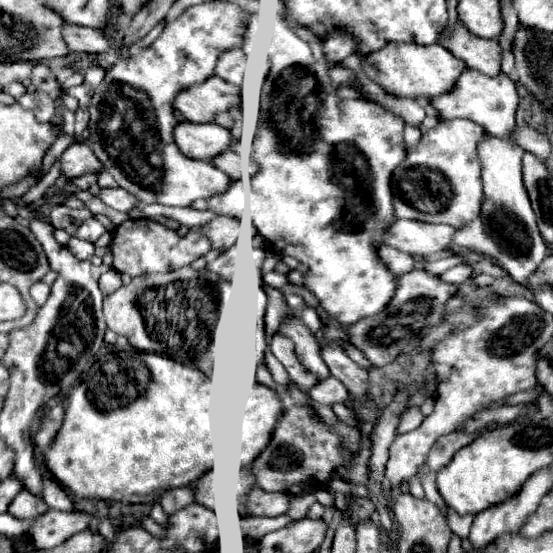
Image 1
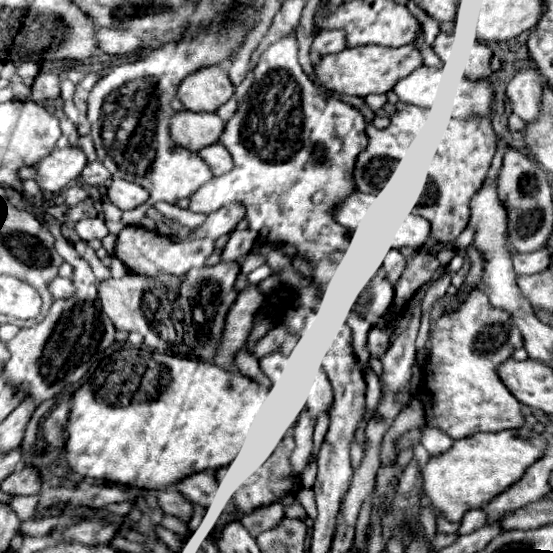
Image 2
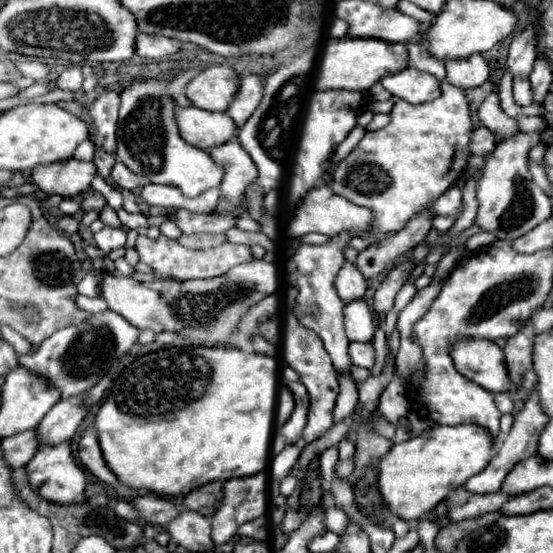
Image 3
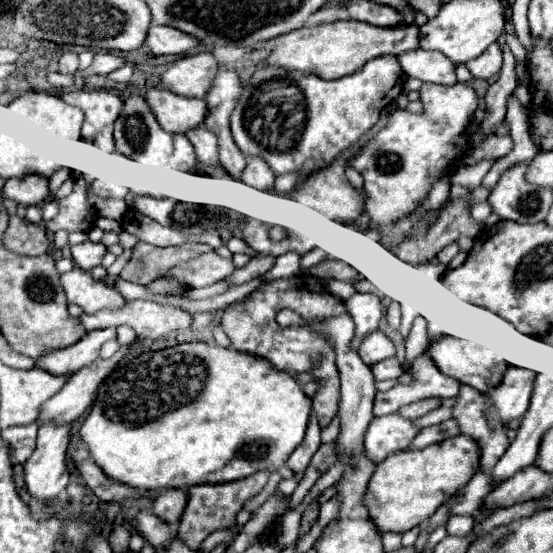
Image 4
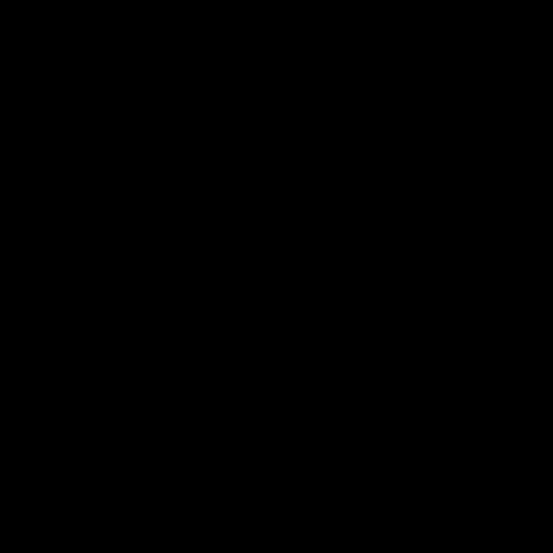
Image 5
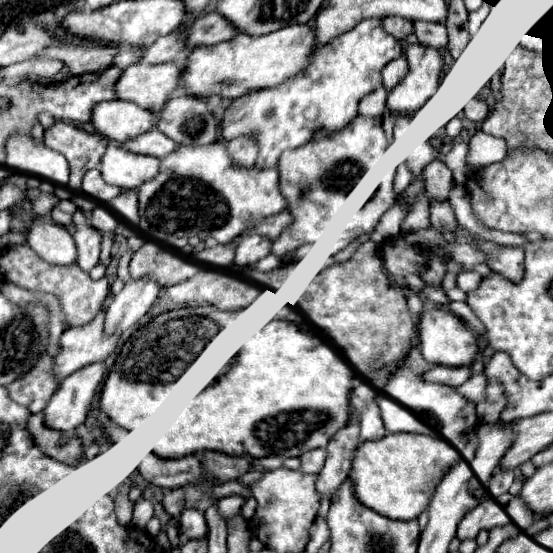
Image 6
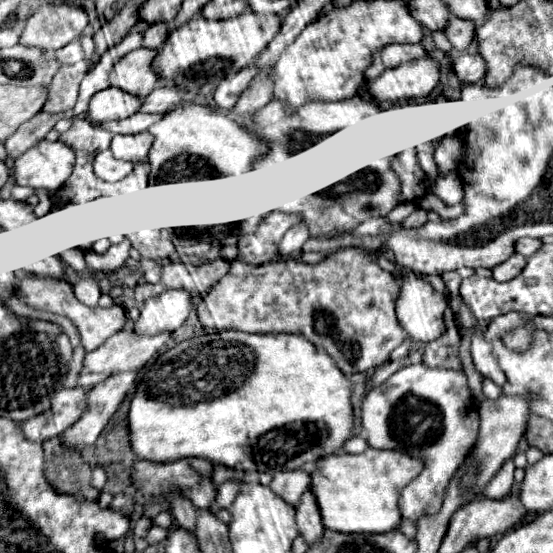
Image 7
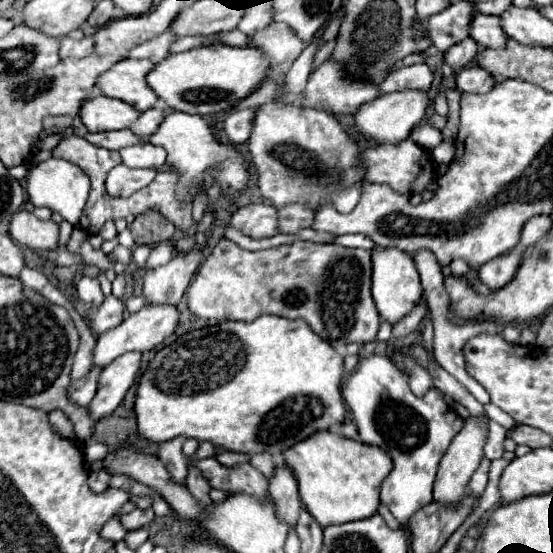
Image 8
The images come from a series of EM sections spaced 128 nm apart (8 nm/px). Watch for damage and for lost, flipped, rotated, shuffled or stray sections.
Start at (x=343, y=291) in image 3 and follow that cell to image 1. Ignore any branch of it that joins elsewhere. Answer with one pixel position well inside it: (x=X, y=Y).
(x=398, y=262)

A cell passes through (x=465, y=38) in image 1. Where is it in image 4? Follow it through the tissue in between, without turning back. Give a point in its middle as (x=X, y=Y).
(x=484, y=67)

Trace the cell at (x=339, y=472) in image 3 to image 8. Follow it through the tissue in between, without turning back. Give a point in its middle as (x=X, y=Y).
(x=415, y=434)

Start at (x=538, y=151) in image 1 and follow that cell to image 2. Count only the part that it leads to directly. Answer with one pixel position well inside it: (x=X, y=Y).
(x=552, y=140)

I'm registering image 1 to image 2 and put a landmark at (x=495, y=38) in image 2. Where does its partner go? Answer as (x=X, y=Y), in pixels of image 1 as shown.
(x=512, y=43)

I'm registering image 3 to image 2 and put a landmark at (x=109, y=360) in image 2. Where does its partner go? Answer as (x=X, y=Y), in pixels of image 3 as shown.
(x=128, y=370)

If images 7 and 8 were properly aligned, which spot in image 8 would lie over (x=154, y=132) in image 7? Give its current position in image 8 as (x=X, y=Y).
(x=166, y=148)

